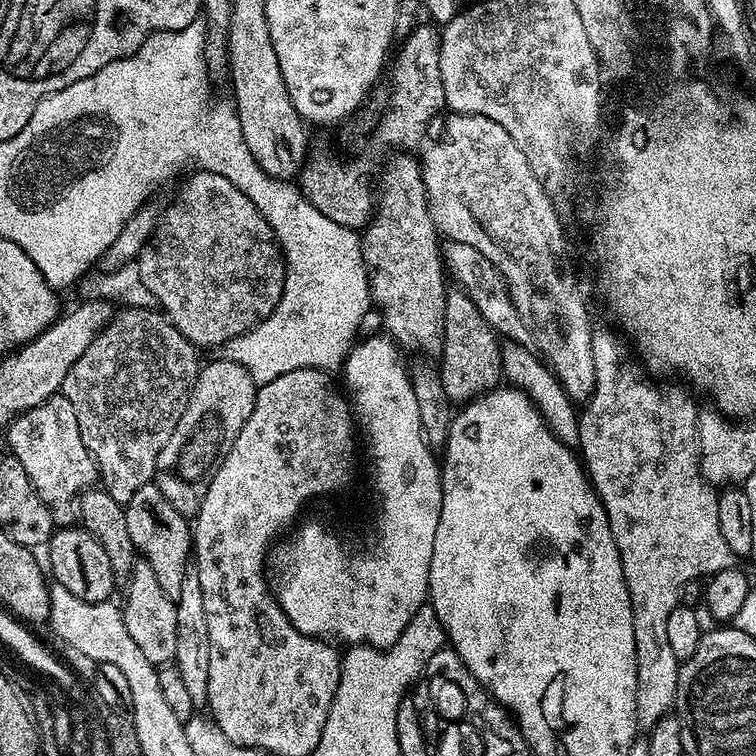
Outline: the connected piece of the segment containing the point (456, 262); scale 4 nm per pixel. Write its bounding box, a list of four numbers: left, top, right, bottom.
[442,239,529,345]

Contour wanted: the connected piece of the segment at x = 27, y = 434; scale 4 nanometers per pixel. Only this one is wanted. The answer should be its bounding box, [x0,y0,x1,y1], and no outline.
[7,394,97,514]

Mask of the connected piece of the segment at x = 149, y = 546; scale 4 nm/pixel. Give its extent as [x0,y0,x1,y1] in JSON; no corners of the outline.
[123,482,194,598]

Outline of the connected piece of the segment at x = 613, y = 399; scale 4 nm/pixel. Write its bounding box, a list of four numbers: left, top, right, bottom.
[578,327,738,726]

